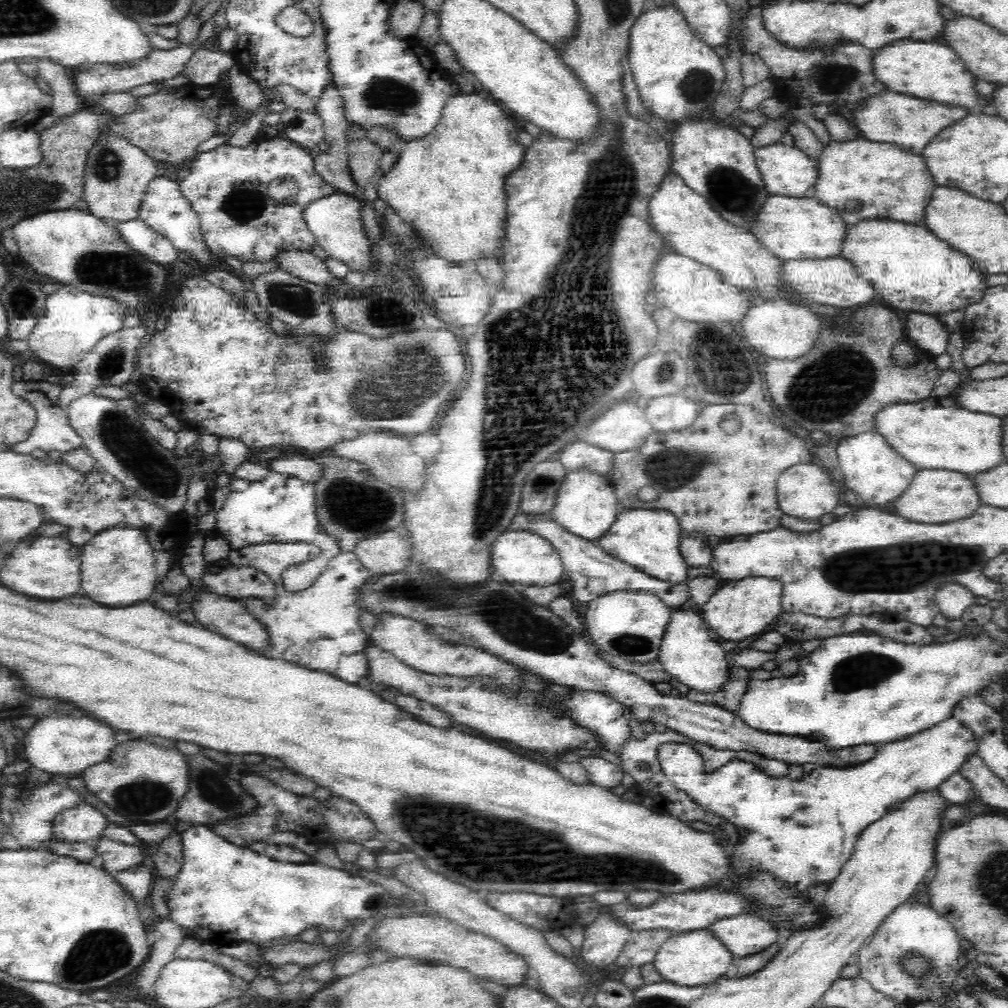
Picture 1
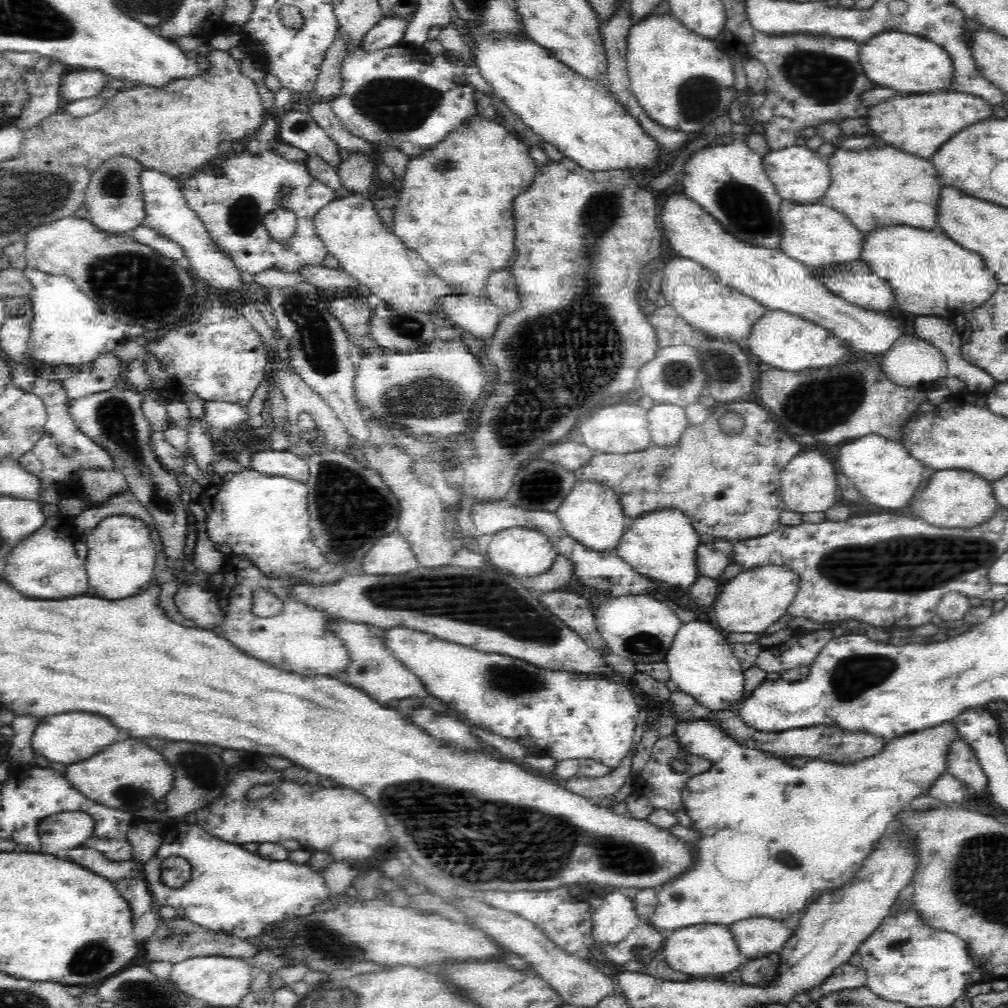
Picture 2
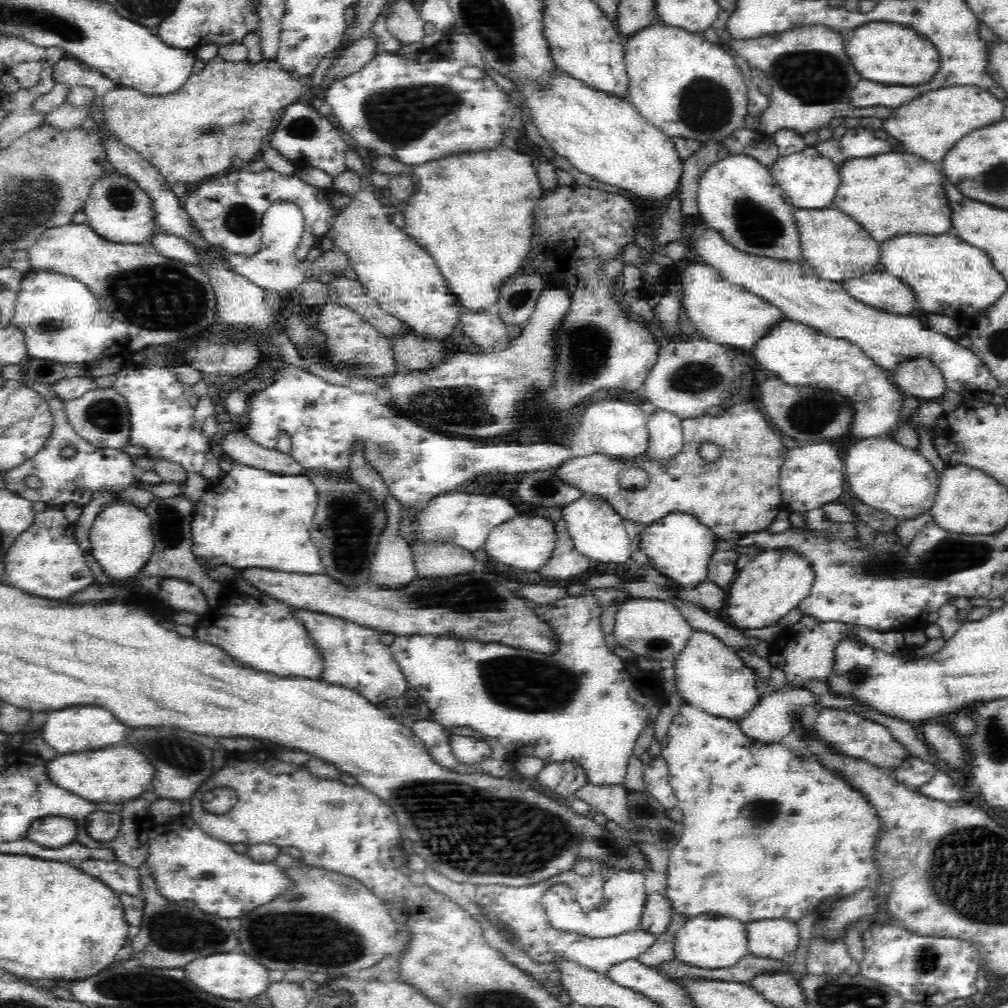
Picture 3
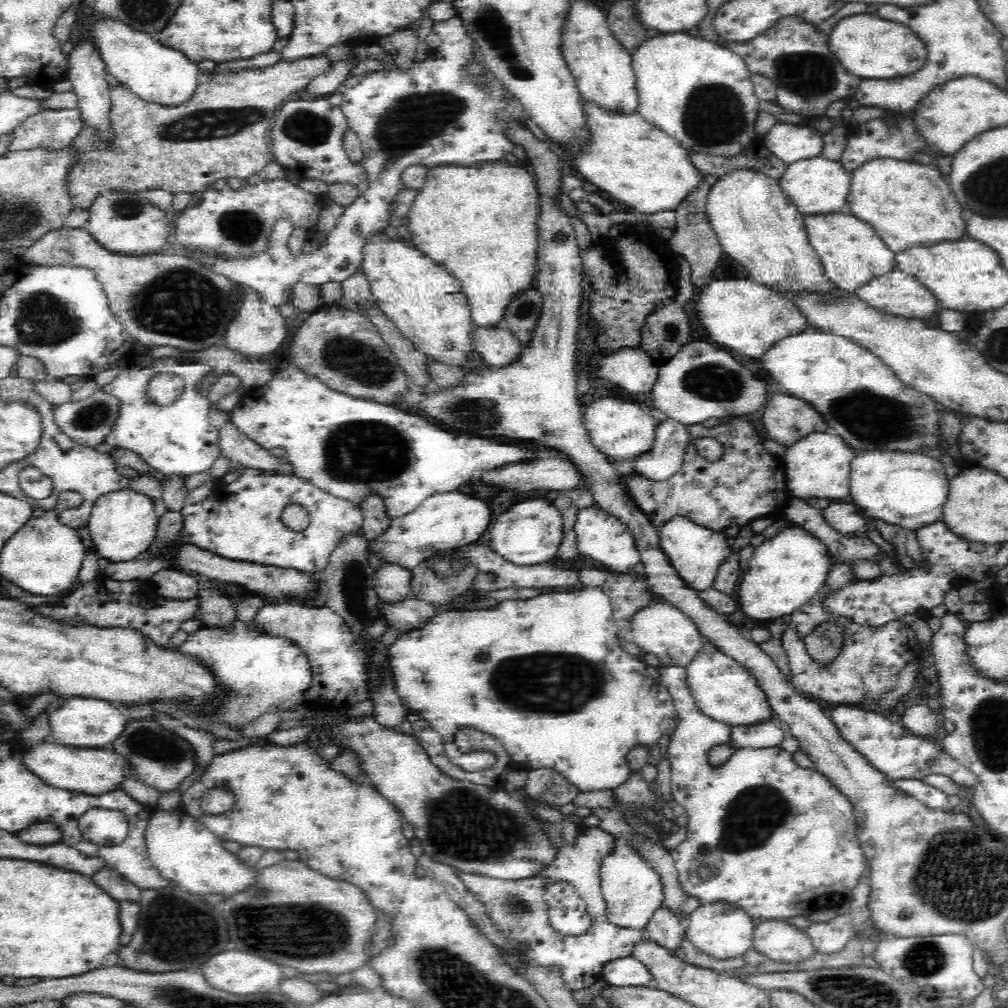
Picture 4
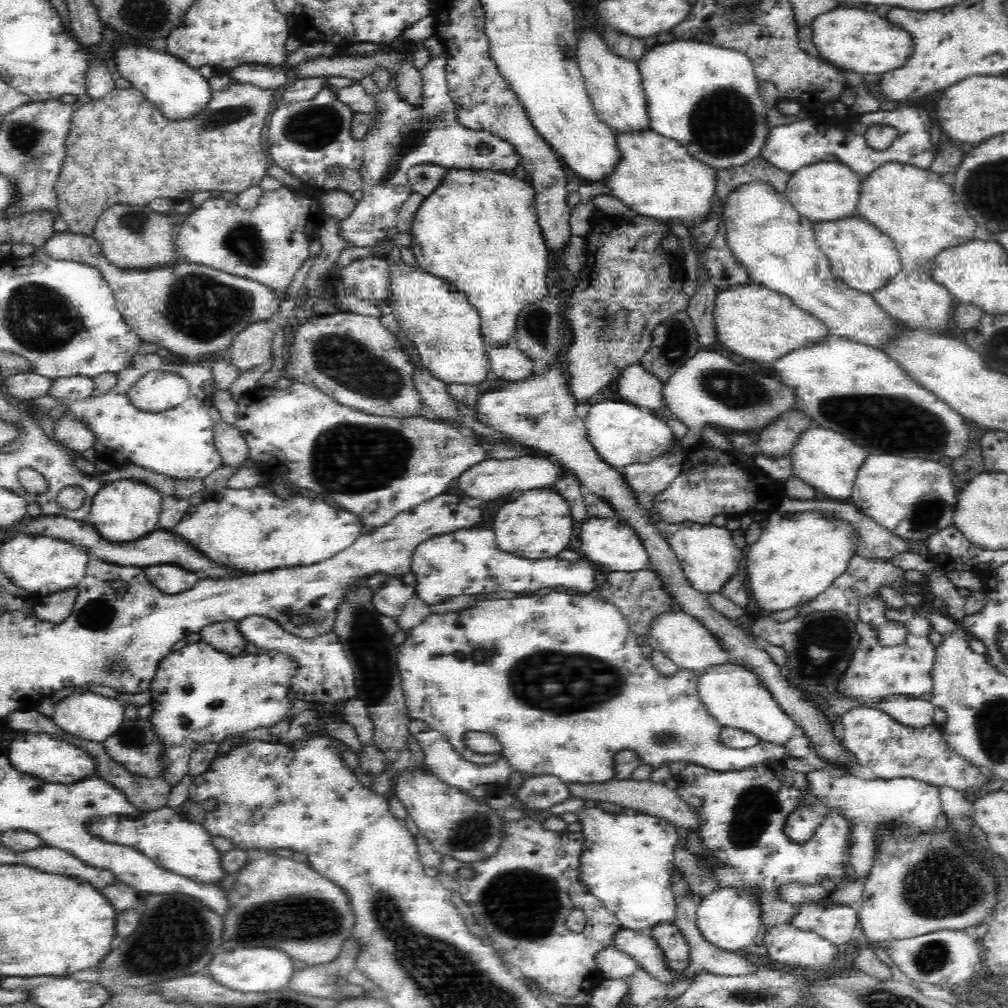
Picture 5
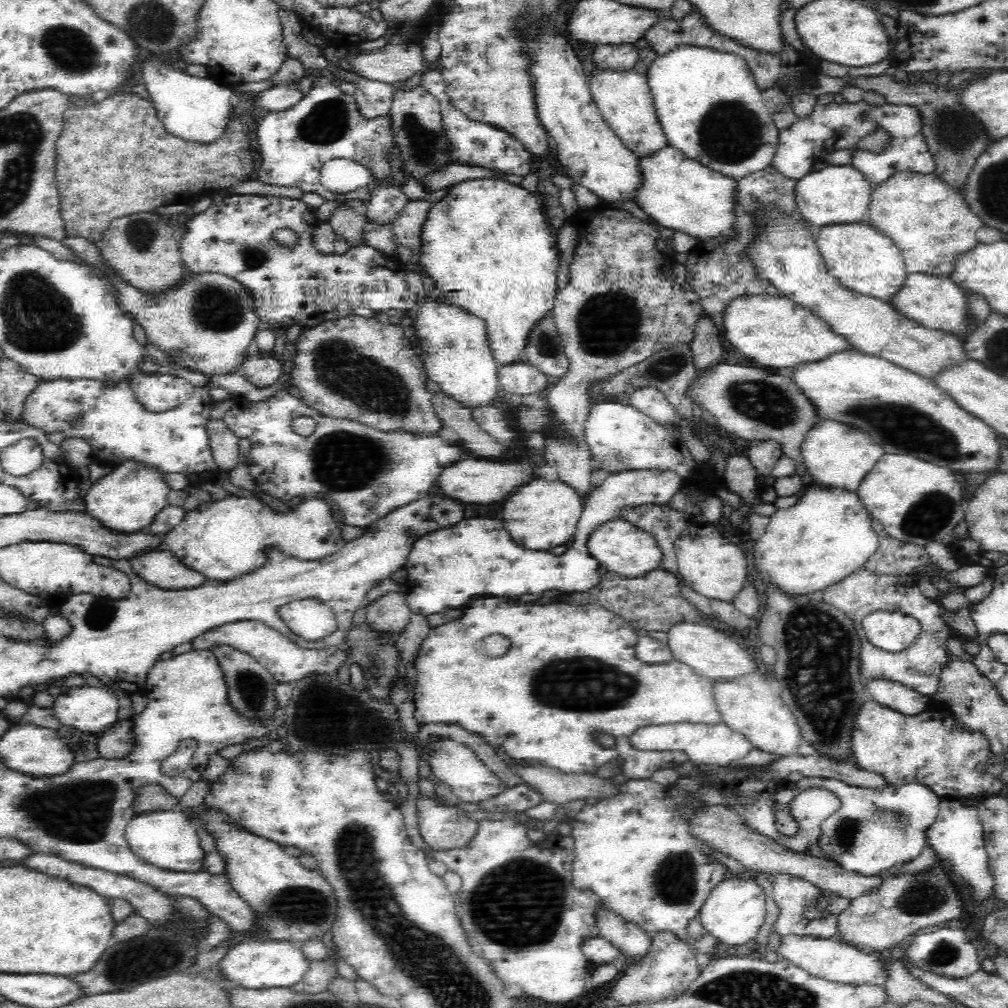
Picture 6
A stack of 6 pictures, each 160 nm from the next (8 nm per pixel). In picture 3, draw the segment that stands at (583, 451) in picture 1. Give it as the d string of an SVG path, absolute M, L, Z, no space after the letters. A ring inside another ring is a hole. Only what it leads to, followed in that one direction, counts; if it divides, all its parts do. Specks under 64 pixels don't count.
M284 364L280 374L274 374L275 379L267 385L261 385L255 391L250 401L248 410L248 425L244 432L256 444L267 449L274 449L280 432L290 436L290 456L296 462L306 467L318 467L318 471L340 471L347 470L348 453L351 442L354 439L364 441L366 457L374 465L374 469L380 473L382 480L387 484L389 492L400 501L401 507L408 508L410 504L420 501L430 501L434 494L440 490L461 489L464 480L470 480L482 472L534 472L542 469L560 468L564 462L574 458L574 452L570 446L562 444L530 444L530 446L518 446L518 444L480 444L472 442L471 438L448 437L446 435L430 432L422 426L416 426L410 420L396 416L391 408L378 404L374 394L355 393L344 385L333 385L327 383L320 376L304 371L302 367L293 364Z

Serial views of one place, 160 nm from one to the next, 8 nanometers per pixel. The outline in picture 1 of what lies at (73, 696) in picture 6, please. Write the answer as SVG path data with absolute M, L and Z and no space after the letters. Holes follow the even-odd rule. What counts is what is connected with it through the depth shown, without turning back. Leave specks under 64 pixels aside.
M44 718L26 732L24 738L24 758L40 772L52 776L77 776L90 766L104 762L114 748L112 730L104 728L100 722L90 718Z

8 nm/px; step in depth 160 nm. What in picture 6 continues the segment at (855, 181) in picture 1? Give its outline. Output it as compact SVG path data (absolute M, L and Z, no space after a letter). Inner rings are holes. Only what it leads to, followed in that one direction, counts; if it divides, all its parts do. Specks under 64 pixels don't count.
M896 171L896 174L876 183L867 204L866 221L894 242L902 251L907 274L924 273L949 276L956 255L975 247L981 240L976 232L982 222L970 214L962 196L956 196L950 186L933 174Z

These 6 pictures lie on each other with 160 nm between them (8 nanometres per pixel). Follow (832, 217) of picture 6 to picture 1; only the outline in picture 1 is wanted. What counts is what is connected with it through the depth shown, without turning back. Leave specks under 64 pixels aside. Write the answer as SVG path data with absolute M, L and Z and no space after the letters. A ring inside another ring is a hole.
M782 143L754 149L754 160L768 195L804 197L818 177L818 164L796 146Z

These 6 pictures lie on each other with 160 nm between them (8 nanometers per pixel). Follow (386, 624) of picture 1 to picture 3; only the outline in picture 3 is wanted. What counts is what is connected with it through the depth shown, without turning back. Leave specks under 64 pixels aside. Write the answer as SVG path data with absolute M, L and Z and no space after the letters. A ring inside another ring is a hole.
M572 595L570 598L564 598L560 602L556 602L550 610L542 608L542 610L536 610L536 613L548 621L556 631L558 631L558 639L561 641L561 648L557 654L552 657L546 657L546 655L537 653L526 653L526 651L518 649L510 649L510 647L504 647L502 645L478 645L478 642L470 642L469 640L454 640L447 636L420 636L418 634L414 636L410 635L395 635L394 642L390 644L389 650L396 659L402 673L406 675L406 681L408 681L408 688L414 688L418 691L420 696L424 698L428 708L431 710L432 717L451 729L452 727L464 727L470 730L478 730L482 734L488 734L496 740L502 740L500 744L508 750L508 752L516 752L516 754L528 754L537 755L538 758L542 758L546 764L553 762L566 762L572 761L582 764L586 769L586 775L588 775L588 783L595 785L611 785L622 783L625 779L627 771L627 764L629 756L633 754L633 748L635 740L638 738L642 727L646 722L652 719L656 720L656 714L658 710L663 706L664 702L654 702L652 700L652 694L648 692L646 696L646 686L644 681L649 678L649 675L640 669L636 662L630 662L623 660L616 656L608 646L606 646L606 639L604 639L605 633L601 631L601 619L602 609L598 605L598 599L592 597L592 595Z

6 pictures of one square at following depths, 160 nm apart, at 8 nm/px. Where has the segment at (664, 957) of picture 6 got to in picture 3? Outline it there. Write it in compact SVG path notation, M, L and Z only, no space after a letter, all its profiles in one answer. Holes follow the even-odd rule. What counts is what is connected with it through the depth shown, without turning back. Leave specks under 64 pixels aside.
M658 891L646 894L639 928L656 936L664 934L671 922L669 902Z

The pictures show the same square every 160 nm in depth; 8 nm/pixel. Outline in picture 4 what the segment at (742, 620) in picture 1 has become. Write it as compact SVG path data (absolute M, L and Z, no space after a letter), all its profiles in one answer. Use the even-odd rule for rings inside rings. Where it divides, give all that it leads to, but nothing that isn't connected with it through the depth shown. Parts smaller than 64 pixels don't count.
M794 524L765 540L755 548L751 560L743 565L737 604L744 612L744 618L770 622L792 614L824 588L832 566L830 557L824 545Z

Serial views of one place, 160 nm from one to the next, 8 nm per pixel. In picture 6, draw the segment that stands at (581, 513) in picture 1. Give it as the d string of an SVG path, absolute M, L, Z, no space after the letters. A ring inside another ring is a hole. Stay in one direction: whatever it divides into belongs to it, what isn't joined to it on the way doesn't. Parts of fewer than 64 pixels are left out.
M621 519L608 520L596 526L586 542L586 549L601 566L625 578L638 578L658 569L662 558L662 552L652 536Z

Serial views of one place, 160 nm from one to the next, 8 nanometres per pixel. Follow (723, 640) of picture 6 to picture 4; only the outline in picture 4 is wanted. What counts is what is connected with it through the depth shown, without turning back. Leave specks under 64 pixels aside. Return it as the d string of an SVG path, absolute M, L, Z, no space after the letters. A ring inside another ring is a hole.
M668 601L650 602L636 611L624 629L624 636L644 653L655 654L663 665L682 667L698 654L705 641L691 618Z

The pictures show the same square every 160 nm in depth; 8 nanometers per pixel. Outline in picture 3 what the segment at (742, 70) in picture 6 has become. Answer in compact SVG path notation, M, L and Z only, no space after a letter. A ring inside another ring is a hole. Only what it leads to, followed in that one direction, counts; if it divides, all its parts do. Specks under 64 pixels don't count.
M660 23L636 31L634 36L624 40L623 46L629 78L627 100L645 121L659 128L666 136L679 136L698 142L711 138L724 140L736 129L744 127L748 96L742 72L732 55L708 42L702 34Z

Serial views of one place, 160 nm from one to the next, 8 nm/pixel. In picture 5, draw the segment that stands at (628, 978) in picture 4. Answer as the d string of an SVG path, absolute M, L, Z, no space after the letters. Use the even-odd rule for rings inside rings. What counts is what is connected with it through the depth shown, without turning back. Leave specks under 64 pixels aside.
M615 946L598 952L596 966L600 977L608 978L608 980L630 978L640 967L636 960L620 952Z

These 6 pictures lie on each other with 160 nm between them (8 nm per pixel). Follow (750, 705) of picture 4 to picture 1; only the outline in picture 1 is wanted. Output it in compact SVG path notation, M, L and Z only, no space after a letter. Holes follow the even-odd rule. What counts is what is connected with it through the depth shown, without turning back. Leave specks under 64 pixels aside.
M685 609L672 611L663 632L658 656L663 670L670 673L671 678L707 695L724 681L728 681L730 672L726 652L718 642L711 639L710 633L707 624L696 612Z

